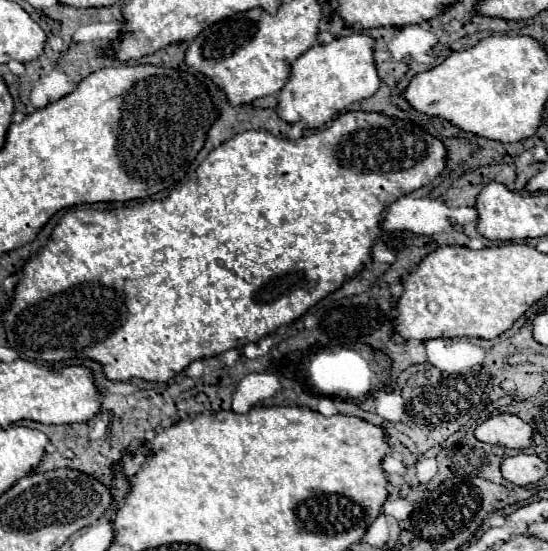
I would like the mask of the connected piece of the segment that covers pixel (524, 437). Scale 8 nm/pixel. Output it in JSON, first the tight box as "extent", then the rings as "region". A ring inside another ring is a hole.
{"extent":[475,414,531,448],"region":[[[497,414],[475,428],[475,438],[503,448],[527,448],[531,442],[531,426],[515,414]]]}

